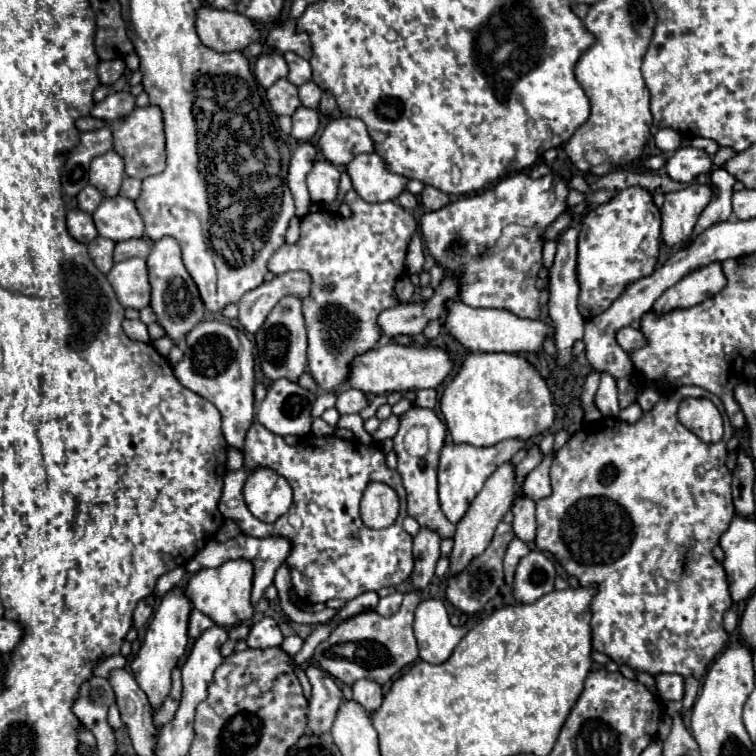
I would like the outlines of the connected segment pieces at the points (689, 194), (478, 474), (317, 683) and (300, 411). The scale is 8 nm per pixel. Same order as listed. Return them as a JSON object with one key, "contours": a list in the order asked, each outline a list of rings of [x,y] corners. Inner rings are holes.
{"contours":[[[[690,184],[680,192],[665,195],[662,206],[662,240],[668,248],[676,248],[684,244],[694,230],[694,224],[704,210],[704,206],[712,200],[712,188],[706,184]]],[[[504,440],[504,442],[500,442],[496,446],[488,446],[488,448],[476,448],[476,446],[468,446],[468,444],[446,444],[442,448],[440,468],[438,468],[438,494],[440,494],[440,506],[442,506],[444,516],[452,524],[458,524],[464,518],[470,502],[482,490],[488,476],[498,466],[508,462],[520,448],[524,448],[522,440]]],[[[310,666],[306,670],[306,676],[312,684],[312,698],[308,702],[308,728],[314,734],[326,734],[330,732],[334,718],[338,714],[338,708],[344,700],[342,690],[334,682],[332,676],[324,674],[320,668]]],[[[276,380],[268,388],[268,394],[258,410],[258,422],[278,436],[310,434],[310,408],[316,394],[300,388],[296,382]]]]}

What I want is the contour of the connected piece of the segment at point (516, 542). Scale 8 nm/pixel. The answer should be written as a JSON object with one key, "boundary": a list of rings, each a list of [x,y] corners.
{"boundary":[[[514,538],[508,544],[506,556],[504,556],[504,578],[506,578],[506,586],[502,586],[502,590],[500,590],[502,594],[506,594],[510,590],[510,584],[512,584],[512,578],[514,578],[514,568],[520,562],[520,558],[524,558],[528,552],[530,552],[530,548],[520,538]]]}

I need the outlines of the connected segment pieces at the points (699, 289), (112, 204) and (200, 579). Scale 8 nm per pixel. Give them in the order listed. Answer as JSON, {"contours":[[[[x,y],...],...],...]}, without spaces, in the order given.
{"contours":[[[[720,262],[708,264],[692,274],[684,276],[680,282],[670,286],[652,306],[652,312],[666,314],[680,308],[690,308],[724,288],[724,274],[720,274]]],[[[124,196],[106,198],[92,214],[96,230],[102,238],[110,238],[114,242],[142,238],[144,222],[132,200]]],[[[228,560],[218,568],[200,570],[198,574],[194,574],[186,586],[186,596],[196,610],[208,614],[218,626],[230,628],[250,620],[254,614],[254,604],[250,600],[252,574],[252,564],[248,560]]]]}

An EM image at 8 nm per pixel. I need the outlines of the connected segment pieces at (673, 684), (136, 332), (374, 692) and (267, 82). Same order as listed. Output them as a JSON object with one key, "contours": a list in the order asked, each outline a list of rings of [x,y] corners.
{"contours":[[[[660,674],[660,678],[656,678],[656,688],[662,700],[684,698],[684,678],[680,678],[680,674]]],[[[124,320],[122,322],[122,328],[124,328],[124,334],[130,340],[148,342],[148,330],[146,330],[146,324],[142,320]]],[[[356,682],[354,690],[354,700],[372,716],[380,704],[382,704],[382,688],[376,686],[376,682]]],[[[270,52],[270,54],[262,54],[256,60],[254,66],[254,74],[258,78],[258,82],[264,88],[270,88],[278,78],[284,78],[288,74],[288,64],[284,60],[284,56],[280,52]]]]}

